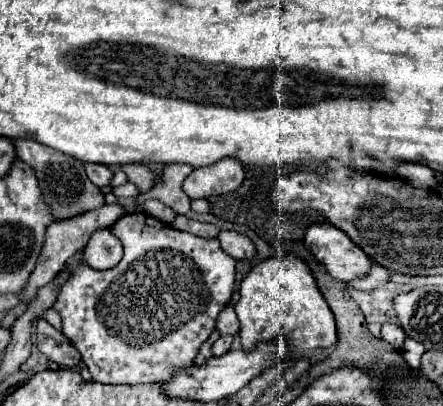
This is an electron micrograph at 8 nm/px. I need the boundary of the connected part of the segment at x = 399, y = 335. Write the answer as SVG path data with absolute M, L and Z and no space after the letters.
M384 324L382 326L382 340L390 342L394 348L402 348L402 342L406 340L406 334L404 334L402 326L398 326L398 324Z

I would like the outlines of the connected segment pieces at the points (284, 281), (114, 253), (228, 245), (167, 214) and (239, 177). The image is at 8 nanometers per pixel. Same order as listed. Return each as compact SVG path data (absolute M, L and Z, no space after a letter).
M294 254L282 260L264 260L254 266L242 280L240 300L234 308L240 320L240 342L244 350L252 350L256 342L288 338L288 346L294 350L292 354L304 358L312 350L332 348L338 340L332 310L322 298L310 268Z
M96 230L82 252L82 262L94 270L114 268L122 258L122 242L110 230Z
M220 232L218 236L220 246L226 250L226 254L230 254L236 260L252 260L256 256L256 246L252 244L252 240L244 234L238 232Z
M148 200L148 202L144 204L144 212L146 212L146 214L152 214L154 218L162 220L164 224L172 224L174 218L176 218L176 212L174 212L170 206L162 204L160 200Z
M222 158L212 166L196 168L184 182L188 198L210 198L234 192L244 180L244 164L236 158Z

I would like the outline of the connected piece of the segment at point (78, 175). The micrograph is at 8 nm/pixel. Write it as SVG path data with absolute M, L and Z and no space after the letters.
M14 138L12 144L16 150L16 156L36 170L36 176L38 176L40 188L42 188L42 198L52 208L56 220L72 218L76 214L104 206L104 196L102 196L100 188L88 180L88 176L84 172L84 164L80 160L76 160L68 154L62 154L58 150L52 150L50 146L44 146L36 140Z

